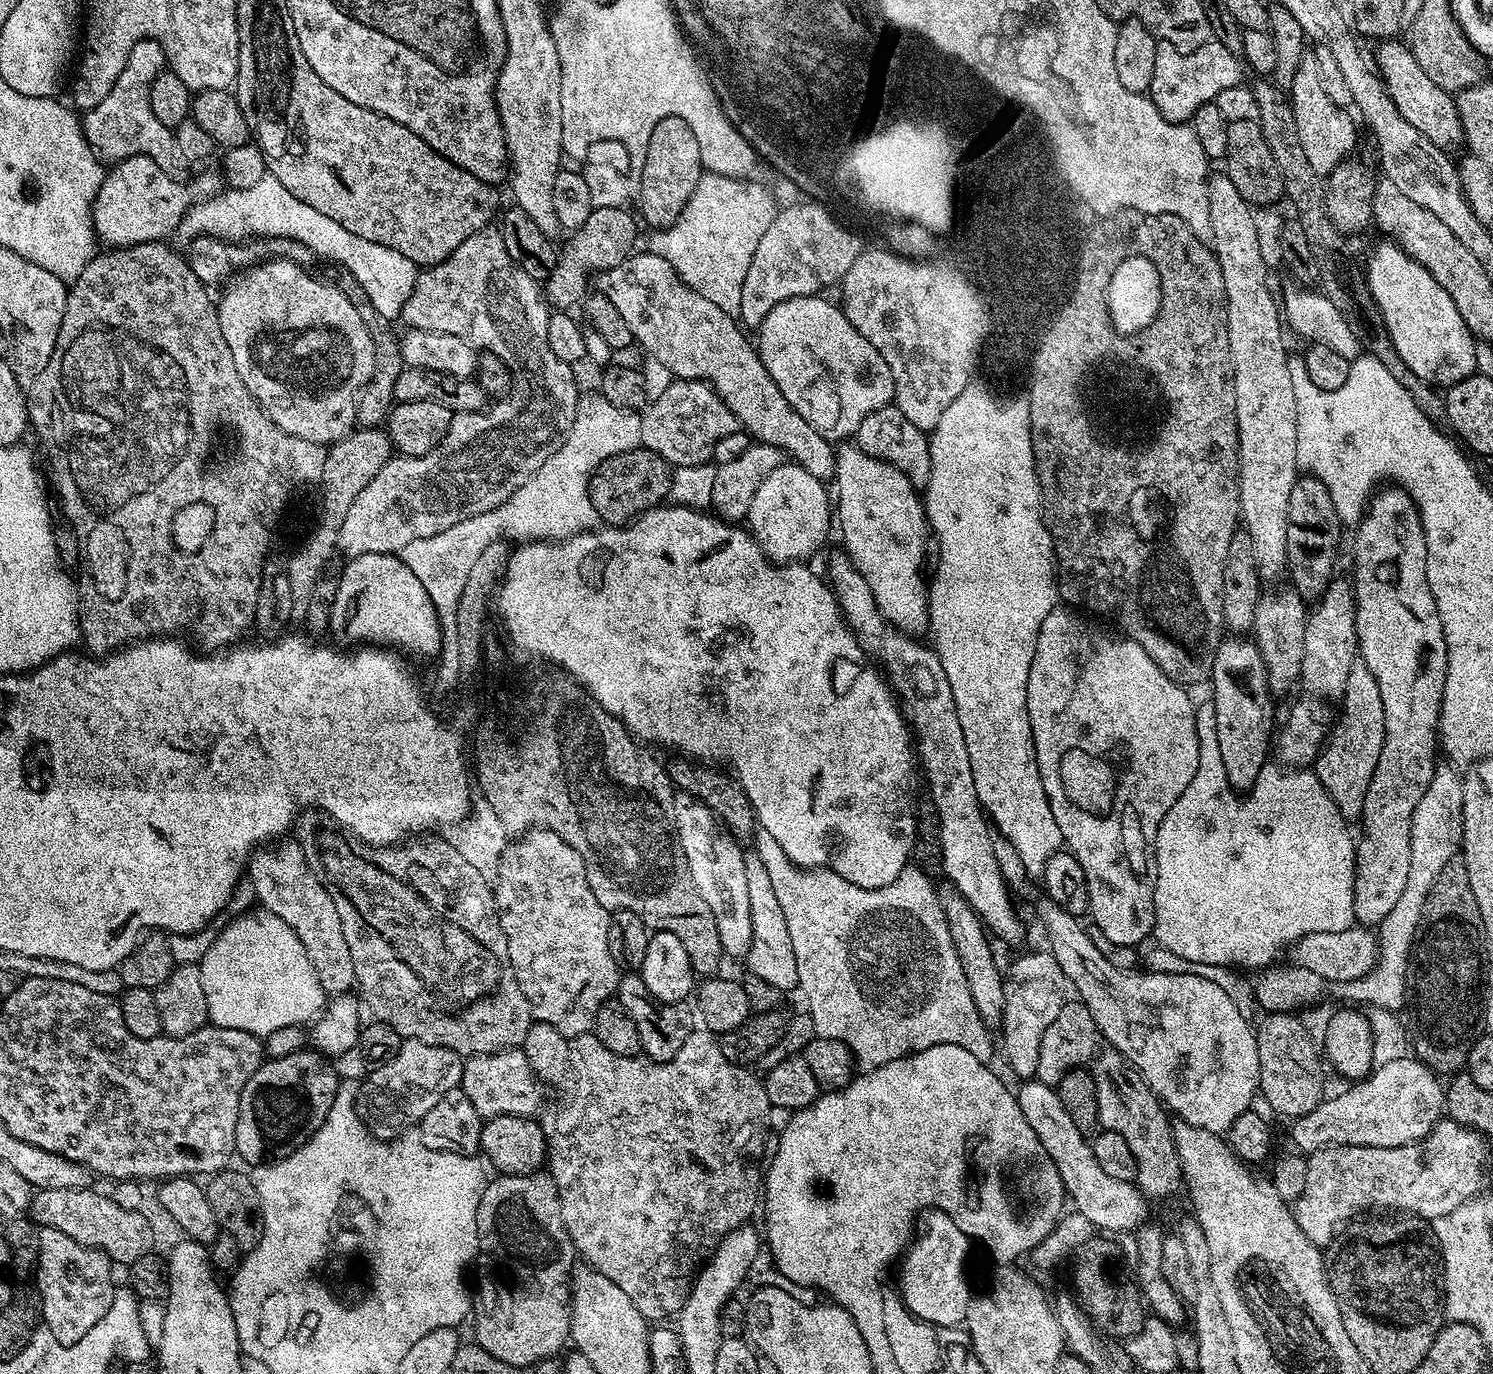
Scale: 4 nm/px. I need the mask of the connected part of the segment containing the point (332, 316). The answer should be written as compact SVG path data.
M269 260L267 264L257 264L254 268L241 271L231 281L233 284L225 290L224 297L218 300L216 313L222 326L222 338L226 338L230 354L234 354L234 366L238 366L238 374L242 382L246 382L246 390L250 390L250 394L259 402L264 413L286 434L294 434L294 438L306 438L306 442L331 446L353 431L356 424L356 401L376 369L376 347L370 330L366 330L366 322L362 322L358 310L354 310L350 298L346 298L346 294L342 294L342 290L336 287L335 283L323 284L322 281L315 280L304 272L307 271L301 265L289 260Z

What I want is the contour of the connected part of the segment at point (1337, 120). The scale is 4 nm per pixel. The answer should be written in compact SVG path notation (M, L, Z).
M1305 54L1302 58L1298 74L1294 74L1290 85L1290 103L1294 122L1298 126L1298 139L1302 141L1302 151L1306 153L1306 158L1316 173L1321 178L1327 177L1341 160L1355 153L1352 151L1356 148L1356 124L1352 121L1351 111L1330 102L1330 94L1326 94L1322 86L1322 74L1318 74L1315 55Z

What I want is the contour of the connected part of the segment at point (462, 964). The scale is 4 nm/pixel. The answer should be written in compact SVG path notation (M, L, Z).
M304 828L300 832L300 836L298 835L298 843L305 850L311 849L311 844L316 847L314 871L316 877L322 882L326 894L330 894L330 902L334 902L334 910L338 910L338 919L342 922L342 934L346 938L346 946L350 946L350 958L354 958L355 987L358 989L359 999L366 1005L367 1011L369 1008L375 1019L390 1026L404 1040L421 1040L427 1044L449 1048L458 1053L461 1058L474 1056L477 1052L498 1052L501 1048L523 1045L526 1034L531 1030L534 1021L530 1002L526 1002L516 981L514 970L502 968L496 978L472 974L472 912L488 912L488 920L484 920L484 928L488 933L492 933L492 943L497 944L497 947L500 948L498 952L502 954L502 960L508 956L506 940L496 940L496 936L502 934L501 920L497 914L495 893L487 877L480 875L474 866L468 865L466 858L462 858L462 854L458 854L455 843L449 841L447 844L444 840L432 840L436 838L420 838L417 839L420 840L417 844L404 842L391 848L374 848L370 844L353 842L343 831L332 828L320 828L317 832L312 828Z

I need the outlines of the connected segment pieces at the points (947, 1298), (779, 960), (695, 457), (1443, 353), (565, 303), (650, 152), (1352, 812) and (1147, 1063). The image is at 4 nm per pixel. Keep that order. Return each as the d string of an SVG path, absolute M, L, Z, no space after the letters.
M930 1214L924 1236L920 1242L911 1241L900 1264L898 1291L907 1309L920 1320L940 1328L961 1325L967 1319L972 1301L966 1278L966 1260L971 1252L972 1248L964 1242L964 1236L948 1218L942 1214Z
M752 854L747 857L749 878L750 914L753 920L753 936L746 955L747 971L753 976L770 982L781 994L788 994L791 988L799 985L798 966L794 958L794 946L790 946L790 934L786 930L786 918L782 908L778 906L778 898L774 894L774 886L770 882L770 874L766 874L766 866L762 866L760 857Z
M673 379L666 391L643 409L640 420L641 445L673 466L709 463L714 442L738 431L732 411L724 405L722 398L718 398L715 390L702 380Z
M1395 242L1383 243L1368 260L1366 283L1373 305L1384 320L1384 329L1394 342L1394 350L1398 350L1398 358L1430 385L1451 386L1462 382L1477 371L1477 341L1466 322L1462 322L1454 298L1434 282L1430 270L1407 256Z
M598 207L593 208L590 216L586 218L586 222L582 227L575 229L569 236L571 236L564 248L561 247L559 251L557 262L551 270L551 274L544 282L545 300L547 300L549 307L559 311L567 311L576 304L579 305L584 297L587 295L588 276L593 272L596 274L602 273L607 269L612 269L618 266L622 261L627 260L633 253L634 242L636 240L636 218L632 213L623 207Z
M677 116L658 121L648 139L644 163L638 168L639 219L644 219L652 230L669 228L696 193L701 175L700 147L698 138L694 138L694 130L690 130L690 126Z
M1344 692L1343 704L1344 713L1338 716L1340 728L1331 729L1314 761L1314 771L1344 819L1356 822L1361 819L1363 799L1383 746L1384 725L1380 723L1383 706L1382 700L1376 700L1376 692Z
M1041 898L1036 904L1036 912L1040 915L1040 920L1044 923L1044 932L1048 935L1047 951L1051 952L1052 957L1058 962L1058 966L1062 966L1062 974L1068 980L1069 985L1076 988L1075 995L1080 1003L1084 1004L1090 1010L1090 1014L1094 1018L1094 1022L1098 1026L1098 1030L1102 1030L1102 1034L1110 1046L1114 1046L1114 1050L1118 1050L1118 1054L1122 1054L1125 1060L1140 1073L1140 1077L1148 1084L1148 1089L1155 1094L1156 1099L1164 1105L1169 1113L1175 1114L1179 1119L1185 1120L1190 1126L1198 1126L1205 1128L1217 1134L1227 1133L1228 1127L1234 1122L1234 1118L1238 1118L1238 1114L1249 1111L1253 1107L1252 1099L1257 1099L1258 1089L1260 1087L1260 1067L1258 1066L1258 1042L1253 1025L1250 1023L1249 1017L1242 1014L1238 1007L1234 1006L1233 999L1229 997L1221 989L1216 986L1214 981L1207 978L1196 977L1190 973L1170 973L1165 970L1135 970L1123 972L1106 960L1105 955L1098 950L1090 942L1085 925L1082 923L1081 917L1072 916L1066 910L1053 900Z

